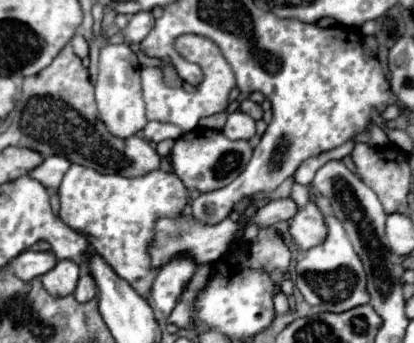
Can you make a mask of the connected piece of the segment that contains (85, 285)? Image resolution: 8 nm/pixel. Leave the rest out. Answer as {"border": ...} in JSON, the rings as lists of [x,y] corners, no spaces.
{"border":[[[84,273],[84,275],[80,277],[80,281],[78,281],[78,285],[76,285],[74,297],[76,297],[78,301],[86,303],[86,301],[94,299],[94,295],[96,295],[96,283],[94,283],[94,279],[92,279],[88,273]]]}

